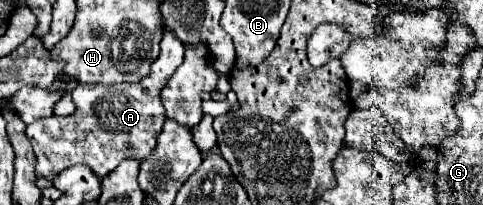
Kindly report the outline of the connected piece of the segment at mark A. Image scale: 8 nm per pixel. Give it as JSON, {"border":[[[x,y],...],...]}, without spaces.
{"border":[[[165,32],[161,40],[161,54],[153,62],[149,76],[141,78],[137,84],[79,84],[73,90],[73,102],[77,104],[75,114],[39,118],[37,122],[29,124],[27,138],[31,140],[37,156],[37,176],[53,180],[61,170],[67,170],[75,164],[85,164],[93,170],[93,174],[103,178],[127,156],[135,156],[139,162],[145,160],[157,146],[157,136],[167,120],[159,94],[165,82],[181,66],[184,54],[185,46],[171,32]]]}

